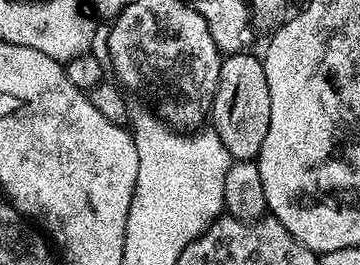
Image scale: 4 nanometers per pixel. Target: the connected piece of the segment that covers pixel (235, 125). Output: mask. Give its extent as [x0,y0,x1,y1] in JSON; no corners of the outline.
[210,51,270,161]

